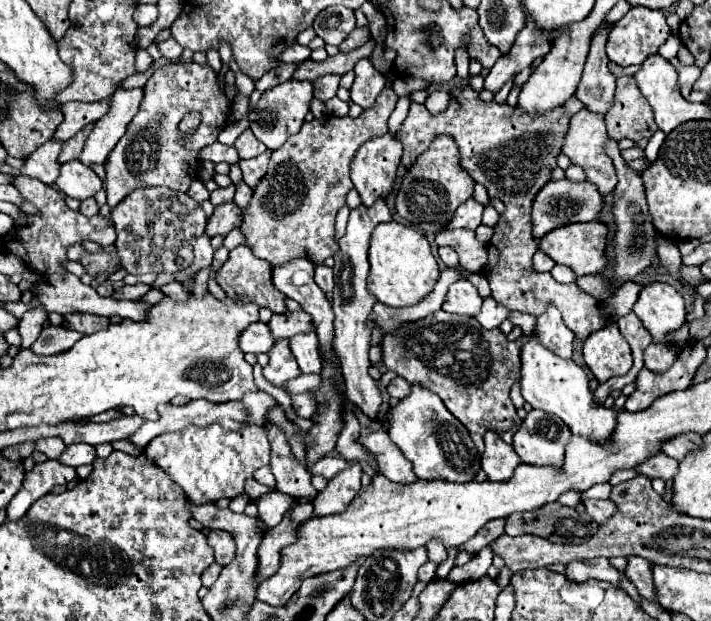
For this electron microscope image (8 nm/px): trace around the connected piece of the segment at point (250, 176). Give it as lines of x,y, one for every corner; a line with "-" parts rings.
267,150
265,154
257,156
257,158
249,158
249,160
239,160
239,168
243,172
243,180
249,188
255,188
255,184
259,184
259,180
265,176
267,170
267,162
269,162
271,152

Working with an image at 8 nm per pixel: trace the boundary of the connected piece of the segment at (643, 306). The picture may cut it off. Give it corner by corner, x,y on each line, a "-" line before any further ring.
647,284
633,306
633,312
653,336
655,344
671,344
671,332
687,322
683,296
669,284

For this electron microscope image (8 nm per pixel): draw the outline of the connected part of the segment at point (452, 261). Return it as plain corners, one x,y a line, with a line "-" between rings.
441,246
439,248
439,256
441,256
441,260
447,264
447,266
459,266
459,256
457,256
457,252
453,250
453,248
449,248
449,246

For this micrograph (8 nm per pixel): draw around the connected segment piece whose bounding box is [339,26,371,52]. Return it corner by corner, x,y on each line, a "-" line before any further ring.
363,26
363,28
355,28
355,30
347,36
347,40
339,46
339,50
341,50
341,52
355,50
355,48
363,46
369,38
371,38
371,34
369,34
369,28
367,28
367,26

